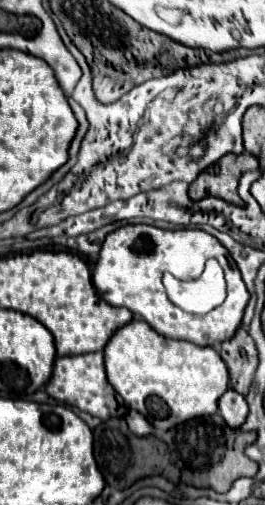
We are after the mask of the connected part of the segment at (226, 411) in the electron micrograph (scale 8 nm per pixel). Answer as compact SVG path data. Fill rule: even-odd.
M227 388L227 392L219 398L219 412L231 428L239 428L247 416L247 402L239 392Z

